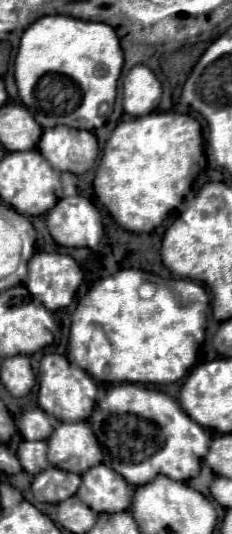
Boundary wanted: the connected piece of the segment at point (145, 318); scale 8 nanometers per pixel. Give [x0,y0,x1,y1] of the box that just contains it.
[67,269,208,383]

